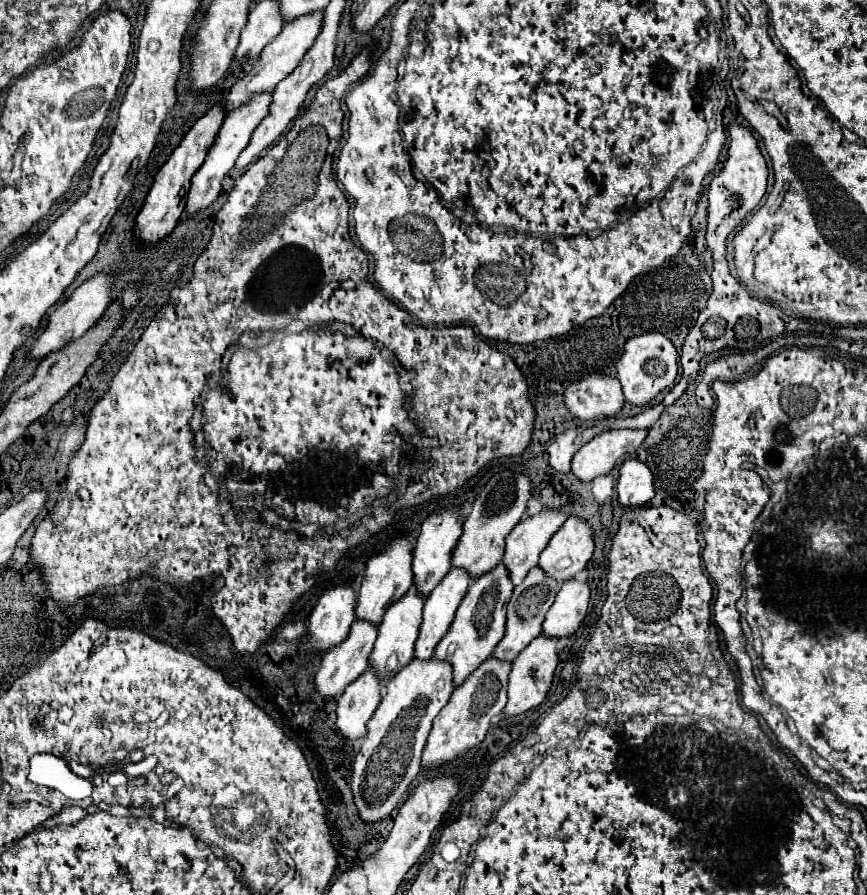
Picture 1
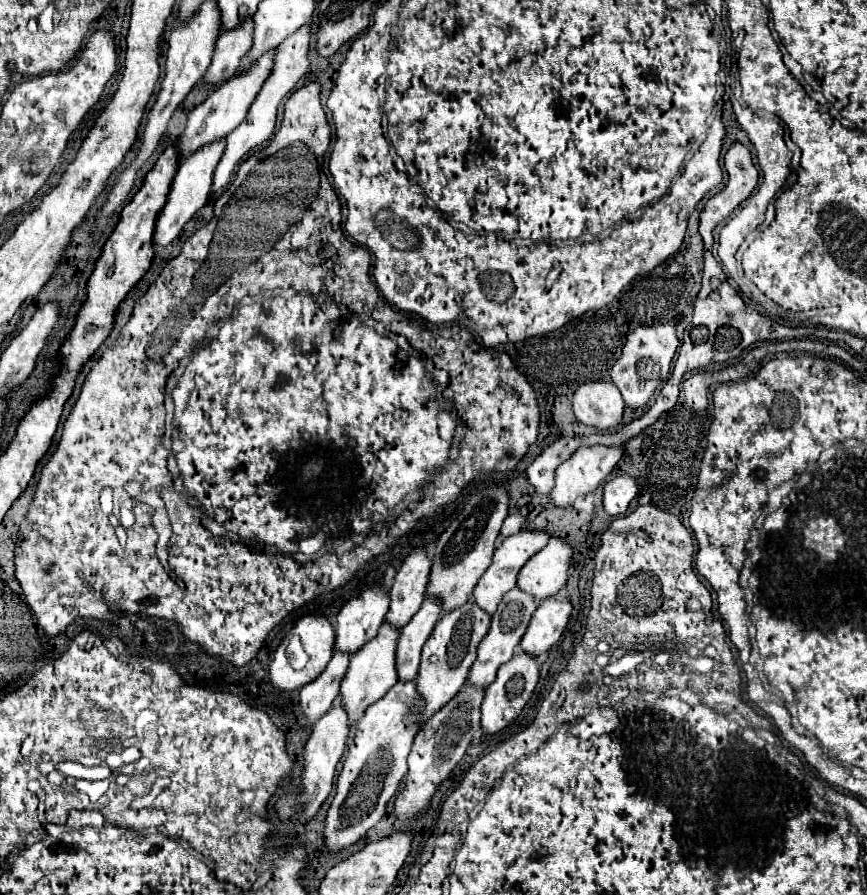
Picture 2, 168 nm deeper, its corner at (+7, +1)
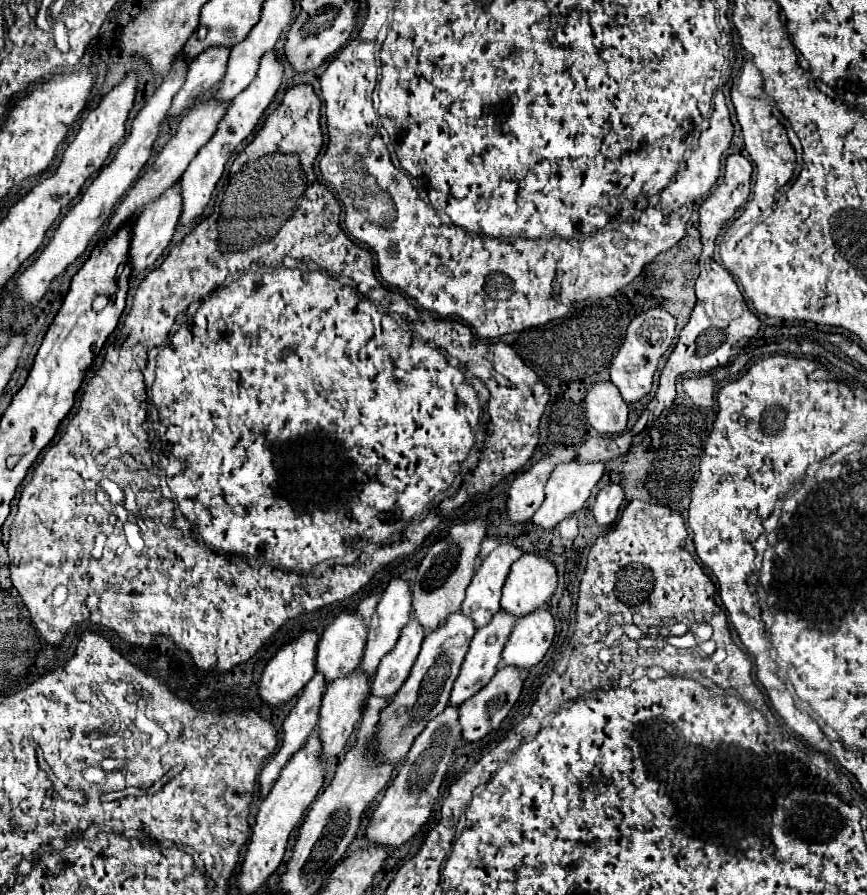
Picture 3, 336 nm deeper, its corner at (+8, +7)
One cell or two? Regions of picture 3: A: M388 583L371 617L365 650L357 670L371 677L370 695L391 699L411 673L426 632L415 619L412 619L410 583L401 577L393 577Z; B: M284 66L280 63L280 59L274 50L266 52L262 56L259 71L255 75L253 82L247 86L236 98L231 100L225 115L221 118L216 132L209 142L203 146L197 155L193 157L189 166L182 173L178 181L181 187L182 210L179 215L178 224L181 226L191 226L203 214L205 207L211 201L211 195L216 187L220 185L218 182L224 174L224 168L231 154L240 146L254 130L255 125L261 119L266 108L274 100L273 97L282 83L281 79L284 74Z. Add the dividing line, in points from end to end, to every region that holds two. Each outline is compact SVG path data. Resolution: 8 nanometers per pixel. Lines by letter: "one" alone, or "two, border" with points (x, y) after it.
A: two, border (412, 619), (400, 631), (398, 639), (380, 660), (371, 678)
B: one

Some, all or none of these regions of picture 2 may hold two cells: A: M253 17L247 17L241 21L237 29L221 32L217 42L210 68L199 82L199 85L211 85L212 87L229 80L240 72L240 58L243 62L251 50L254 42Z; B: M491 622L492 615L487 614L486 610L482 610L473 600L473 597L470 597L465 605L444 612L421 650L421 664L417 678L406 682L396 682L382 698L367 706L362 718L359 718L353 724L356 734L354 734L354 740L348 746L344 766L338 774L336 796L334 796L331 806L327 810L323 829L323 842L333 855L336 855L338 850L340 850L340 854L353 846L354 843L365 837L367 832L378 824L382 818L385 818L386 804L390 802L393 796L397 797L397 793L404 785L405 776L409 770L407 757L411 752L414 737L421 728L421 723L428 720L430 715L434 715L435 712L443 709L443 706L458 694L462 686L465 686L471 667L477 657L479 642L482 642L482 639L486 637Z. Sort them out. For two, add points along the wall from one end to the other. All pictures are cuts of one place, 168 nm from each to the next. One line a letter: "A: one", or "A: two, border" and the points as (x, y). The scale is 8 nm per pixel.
A: one
B: two, border (415, 680), (417, 691), (424, 700), (424, 706), (419, 715), (421, 722)

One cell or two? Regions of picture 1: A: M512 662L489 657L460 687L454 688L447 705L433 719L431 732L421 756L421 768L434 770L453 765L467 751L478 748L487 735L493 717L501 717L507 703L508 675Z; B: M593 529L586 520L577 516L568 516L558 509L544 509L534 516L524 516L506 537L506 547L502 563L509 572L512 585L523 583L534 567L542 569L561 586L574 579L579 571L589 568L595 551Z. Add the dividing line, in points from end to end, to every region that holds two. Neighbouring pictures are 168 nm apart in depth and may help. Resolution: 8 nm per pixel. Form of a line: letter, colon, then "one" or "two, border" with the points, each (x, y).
A: one
B: two, border (568, 516), (540, 553), (537, 561), (538, 565)

